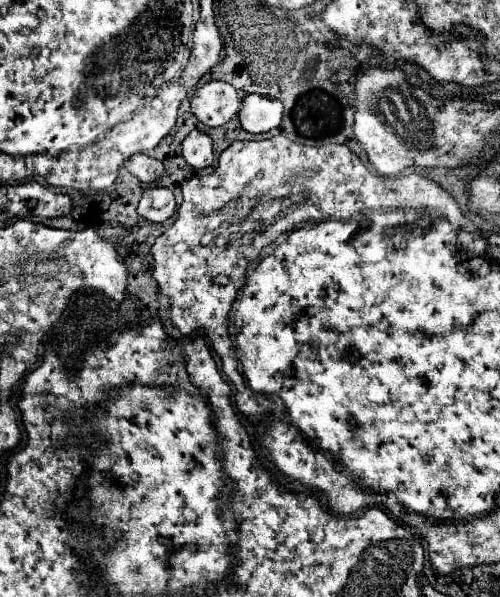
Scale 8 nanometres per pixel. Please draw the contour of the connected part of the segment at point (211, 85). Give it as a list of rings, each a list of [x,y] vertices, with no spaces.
[[[209,81],[191,97],[191,113],[207,127],[225,125],[241,107],[237,91],[225,81]]]

